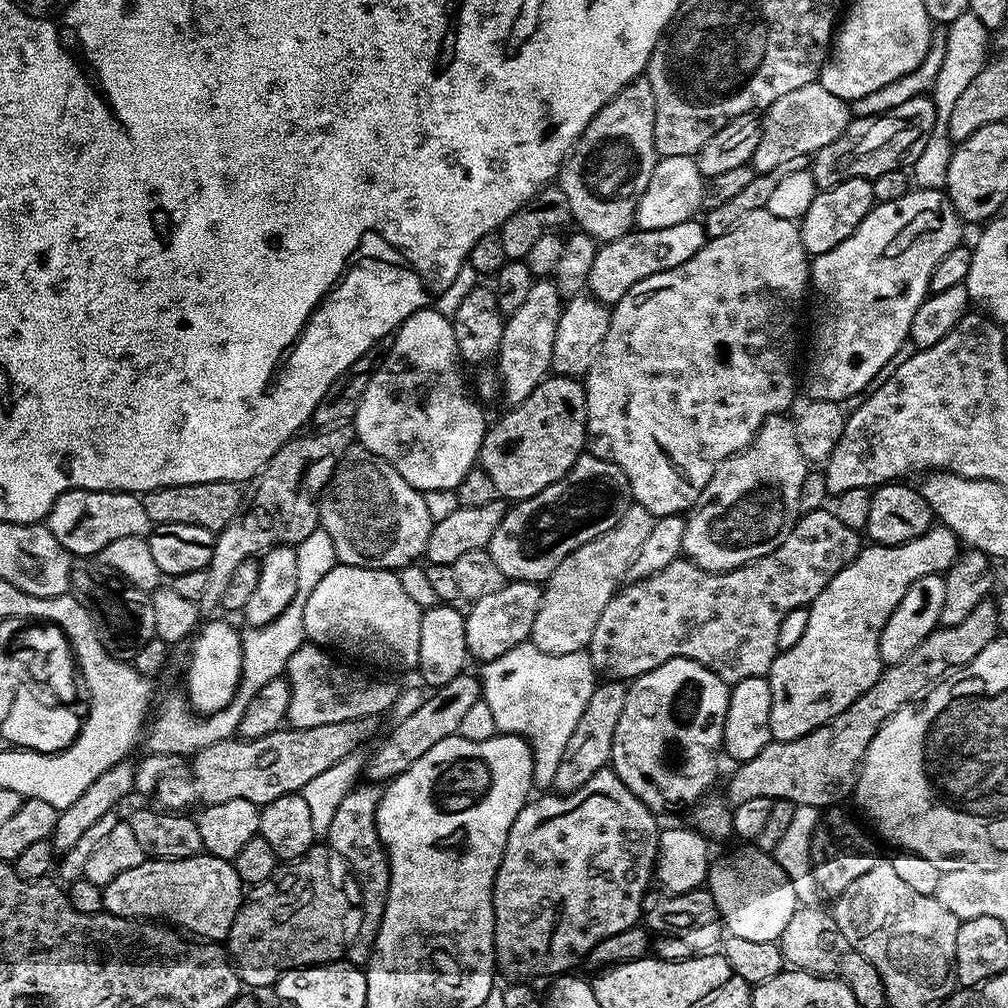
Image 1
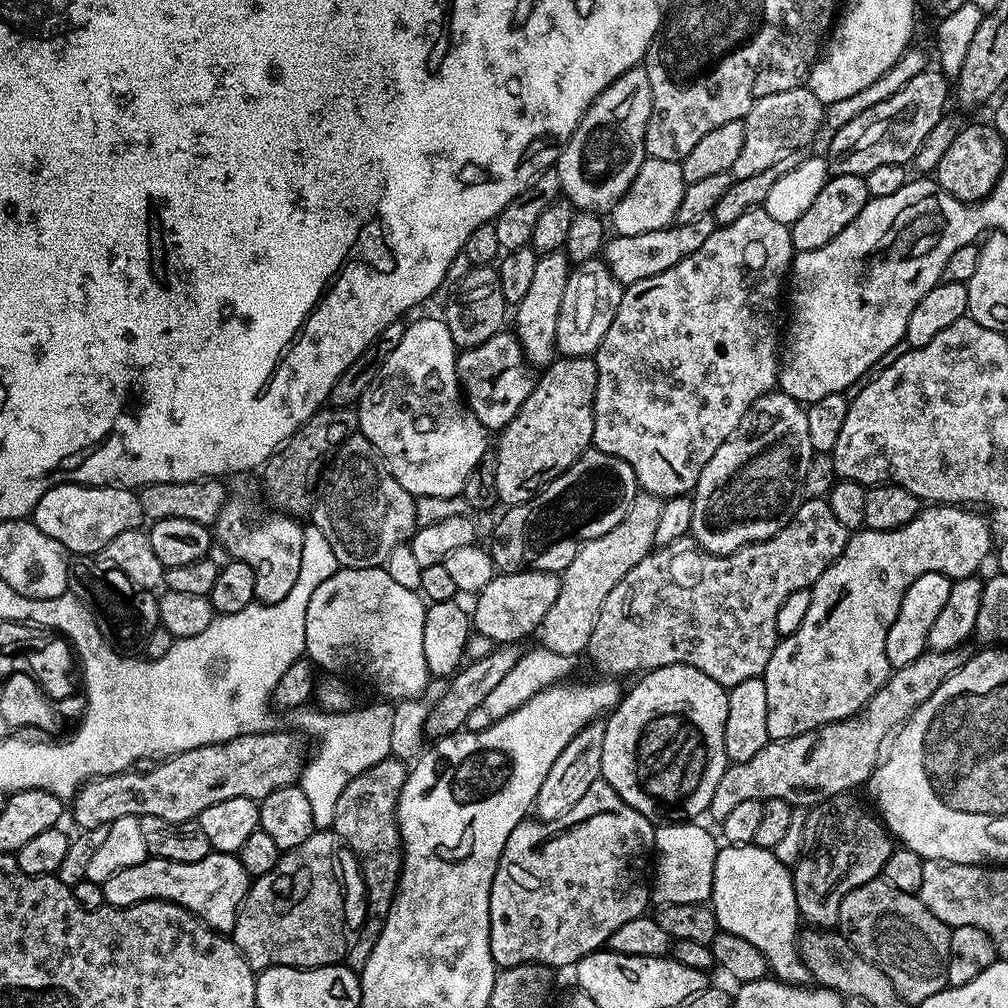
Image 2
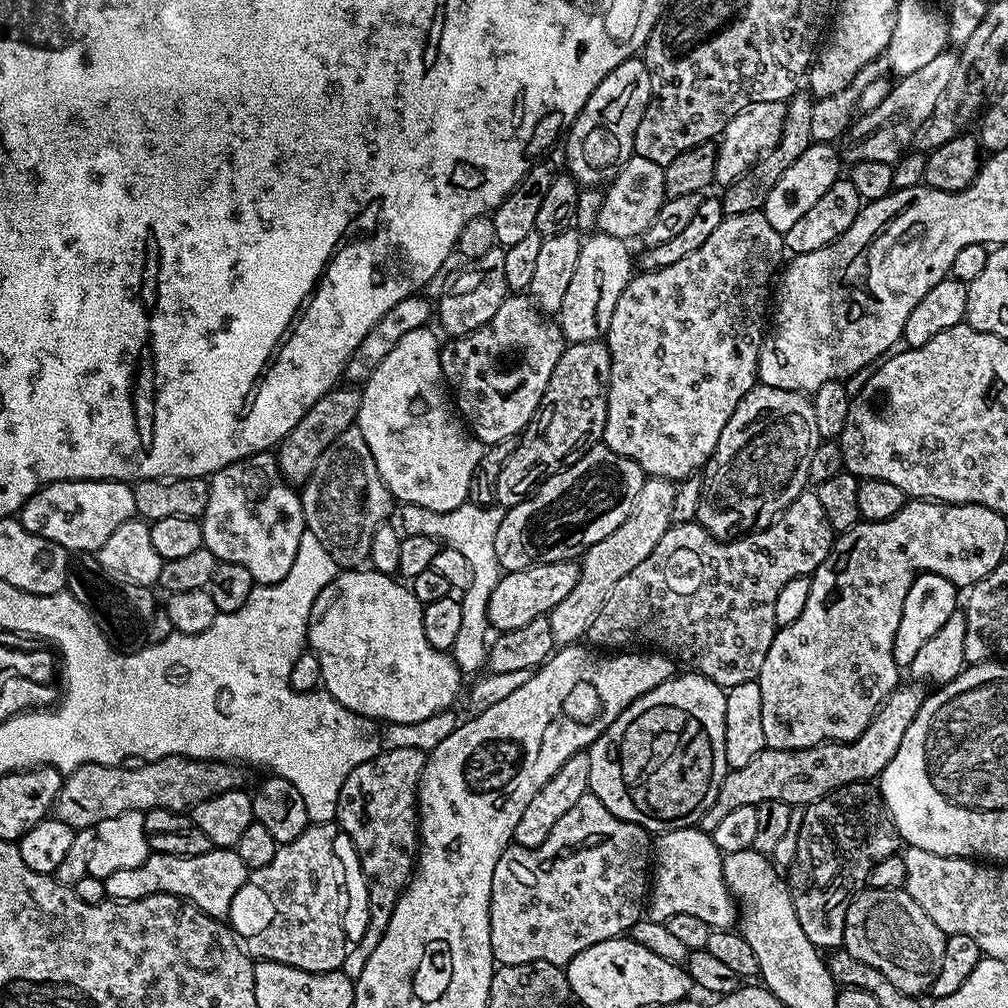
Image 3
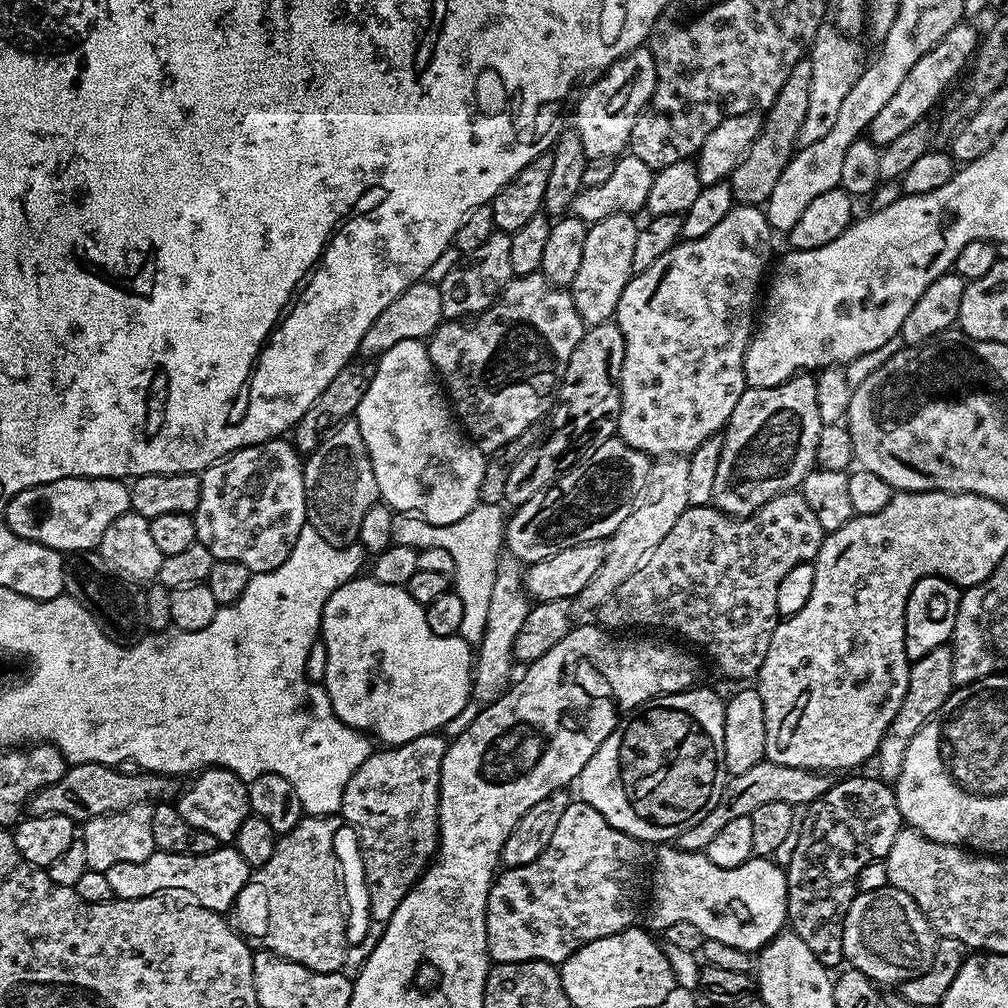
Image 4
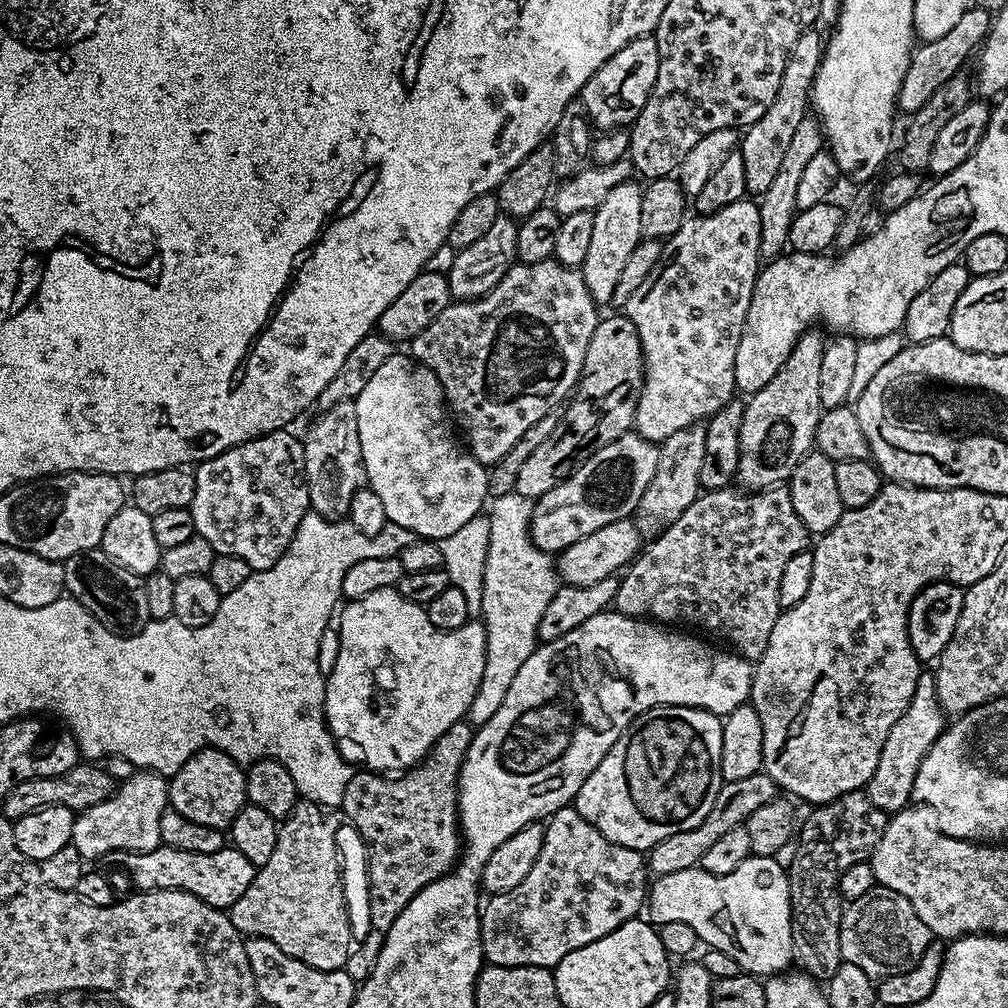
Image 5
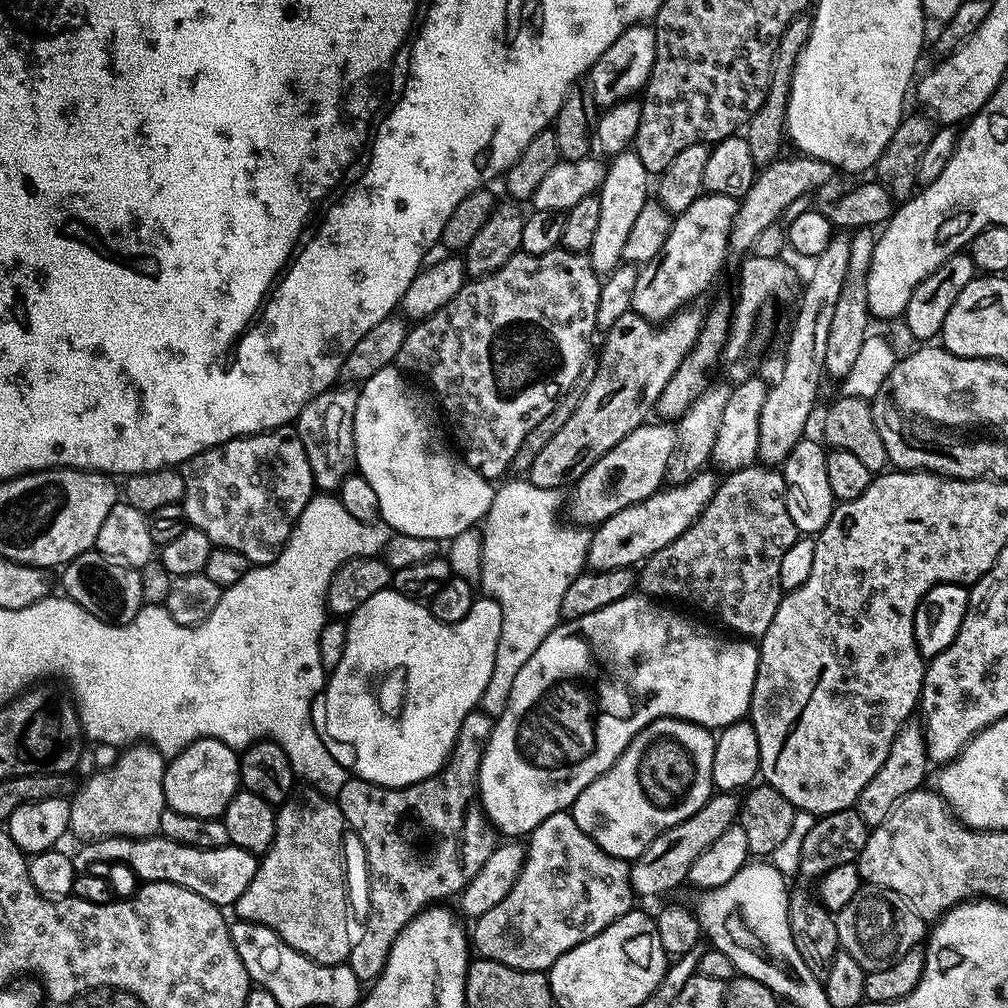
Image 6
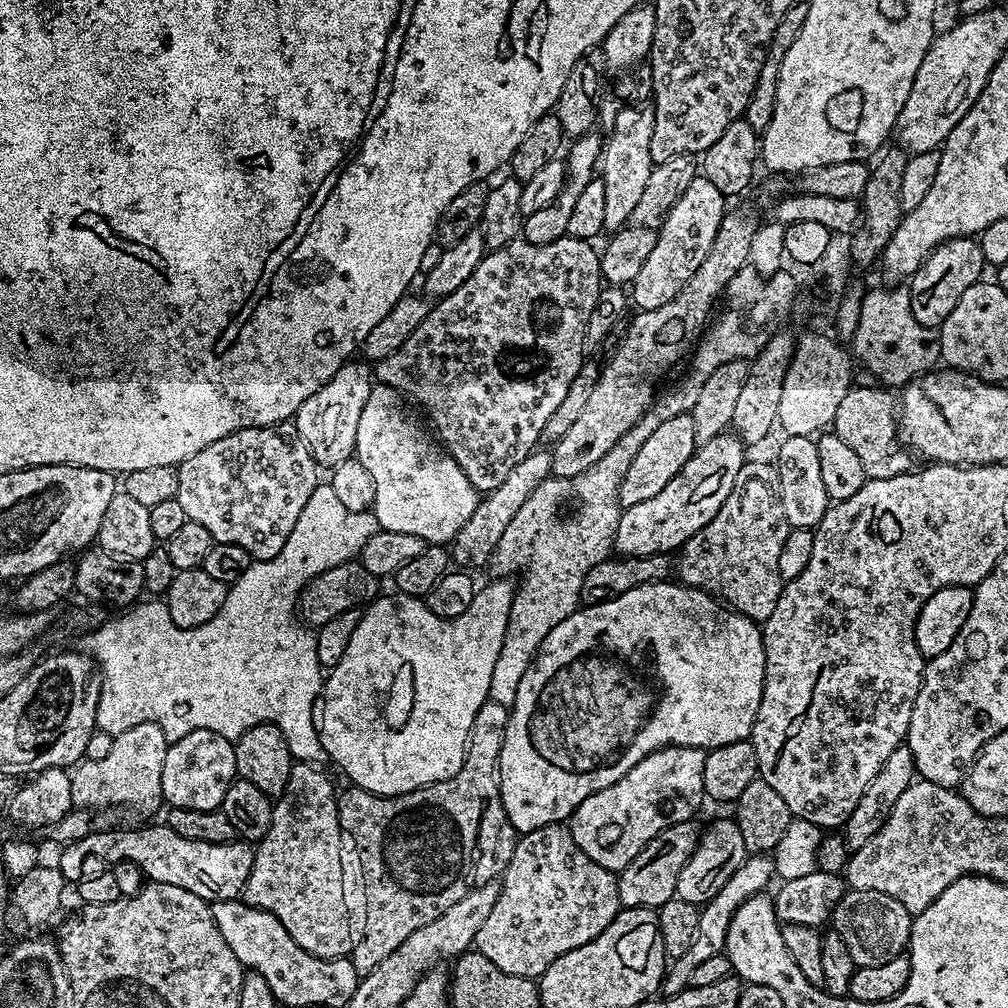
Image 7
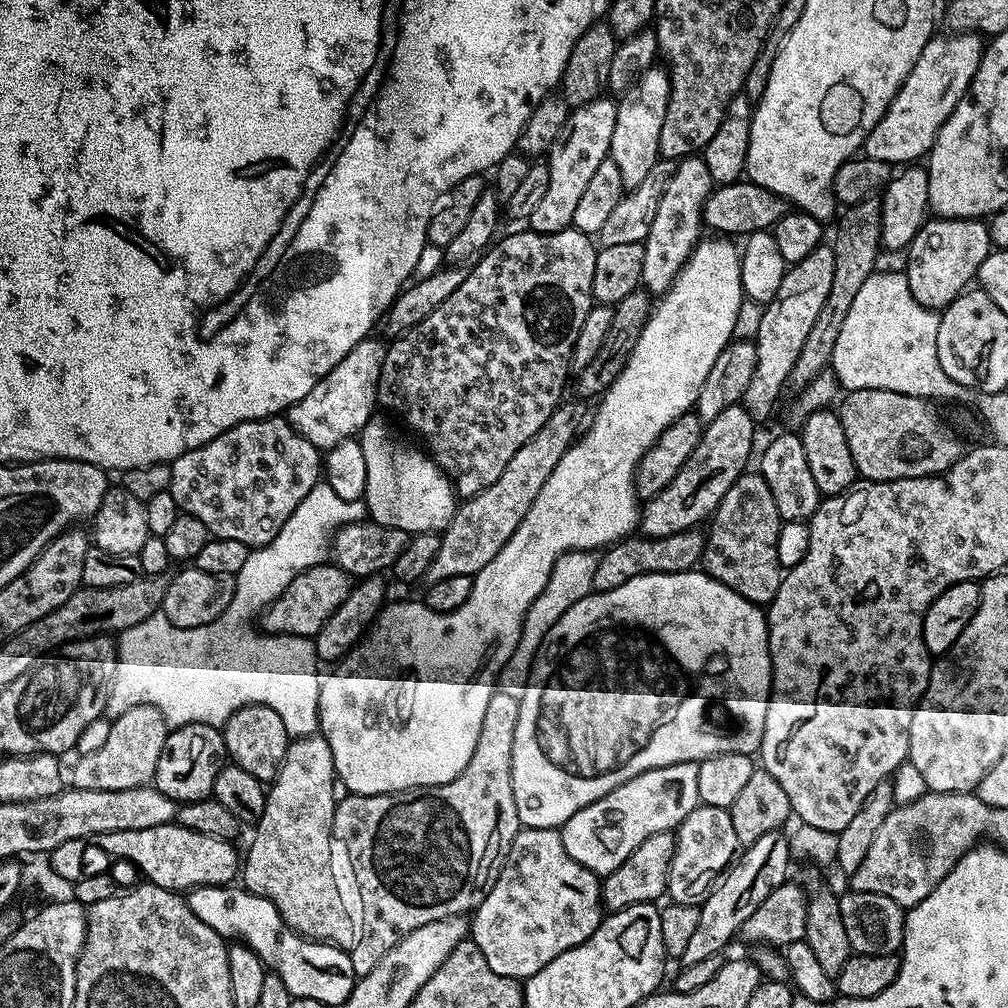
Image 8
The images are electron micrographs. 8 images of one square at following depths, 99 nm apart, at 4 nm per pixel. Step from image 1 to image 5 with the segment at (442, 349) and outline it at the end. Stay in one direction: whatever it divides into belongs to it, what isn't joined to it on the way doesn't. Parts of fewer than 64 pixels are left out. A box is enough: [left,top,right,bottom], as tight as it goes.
[355,354,489,542]

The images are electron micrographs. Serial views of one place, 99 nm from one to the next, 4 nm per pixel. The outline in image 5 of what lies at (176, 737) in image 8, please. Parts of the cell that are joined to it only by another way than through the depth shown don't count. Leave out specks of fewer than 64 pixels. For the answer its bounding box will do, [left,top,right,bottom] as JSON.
[168,748,248,830]

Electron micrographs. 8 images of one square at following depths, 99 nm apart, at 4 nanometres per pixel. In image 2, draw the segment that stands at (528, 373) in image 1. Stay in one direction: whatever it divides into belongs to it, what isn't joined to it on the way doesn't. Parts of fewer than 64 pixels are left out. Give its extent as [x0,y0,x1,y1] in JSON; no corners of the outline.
[514,250,570,370]

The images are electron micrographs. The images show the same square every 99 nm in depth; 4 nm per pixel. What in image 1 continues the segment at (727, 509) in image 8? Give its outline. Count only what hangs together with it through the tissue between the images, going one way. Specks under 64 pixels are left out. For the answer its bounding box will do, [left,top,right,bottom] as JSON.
[586,507,862,686]

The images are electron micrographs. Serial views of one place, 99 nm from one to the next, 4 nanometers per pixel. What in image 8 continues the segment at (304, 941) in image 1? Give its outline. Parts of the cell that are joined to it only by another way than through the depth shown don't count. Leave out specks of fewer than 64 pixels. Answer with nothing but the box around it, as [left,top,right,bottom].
[242,735,358,950]

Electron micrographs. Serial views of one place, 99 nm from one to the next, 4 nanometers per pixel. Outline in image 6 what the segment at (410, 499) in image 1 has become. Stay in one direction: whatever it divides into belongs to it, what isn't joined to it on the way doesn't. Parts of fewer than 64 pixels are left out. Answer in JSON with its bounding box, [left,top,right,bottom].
[294,386,357,494]

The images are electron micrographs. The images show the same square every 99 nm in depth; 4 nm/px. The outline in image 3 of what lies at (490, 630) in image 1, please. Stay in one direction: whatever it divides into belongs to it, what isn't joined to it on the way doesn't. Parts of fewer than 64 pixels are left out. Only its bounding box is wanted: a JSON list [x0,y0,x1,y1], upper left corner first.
[488,560,580,633]

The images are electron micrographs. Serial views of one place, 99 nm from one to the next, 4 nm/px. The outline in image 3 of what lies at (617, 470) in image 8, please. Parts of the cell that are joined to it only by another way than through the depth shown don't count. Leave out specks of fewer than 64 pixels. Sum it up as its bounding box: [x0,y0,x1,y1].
[307,570,462,724]

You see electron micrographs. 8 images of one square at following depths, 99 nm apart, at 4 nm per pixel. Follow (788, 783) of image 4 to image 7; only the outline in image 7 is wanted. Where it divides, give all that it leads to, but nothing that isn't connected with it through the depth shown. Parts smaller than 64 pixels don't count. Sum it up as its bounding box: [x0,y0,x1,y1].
[616,819,701,910]

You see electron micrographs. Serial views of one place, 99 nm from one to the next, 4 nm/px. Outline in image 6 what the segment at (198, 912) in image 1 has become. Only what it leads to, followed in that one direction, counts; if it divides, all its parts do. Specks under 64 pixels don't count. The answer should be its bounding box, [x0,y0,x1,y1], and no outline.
[74,834,258,906]

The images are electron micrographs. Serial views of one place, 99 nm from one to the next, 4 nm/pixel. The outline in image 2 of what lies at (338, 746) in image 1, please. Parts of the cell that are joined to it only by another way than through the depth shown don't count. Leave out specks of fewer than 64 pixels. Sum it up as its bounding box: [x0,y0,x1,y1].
[70,730,306,830]

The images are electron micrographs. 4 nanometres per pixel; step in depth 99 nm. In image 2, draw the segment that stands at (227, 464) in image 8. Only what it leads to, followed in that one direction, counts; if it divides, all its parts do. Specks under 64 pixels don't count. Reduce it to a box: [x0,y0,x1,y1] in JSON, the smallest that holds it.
[214,495,304,604]

